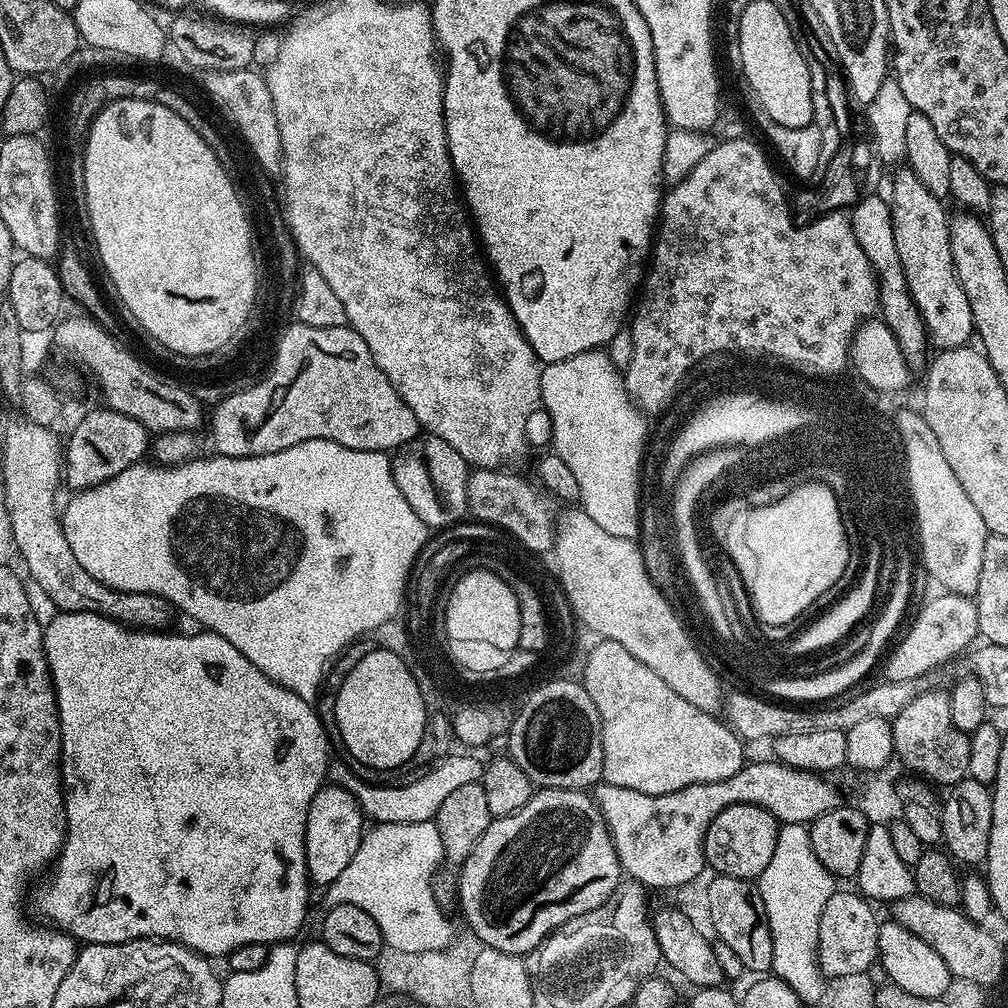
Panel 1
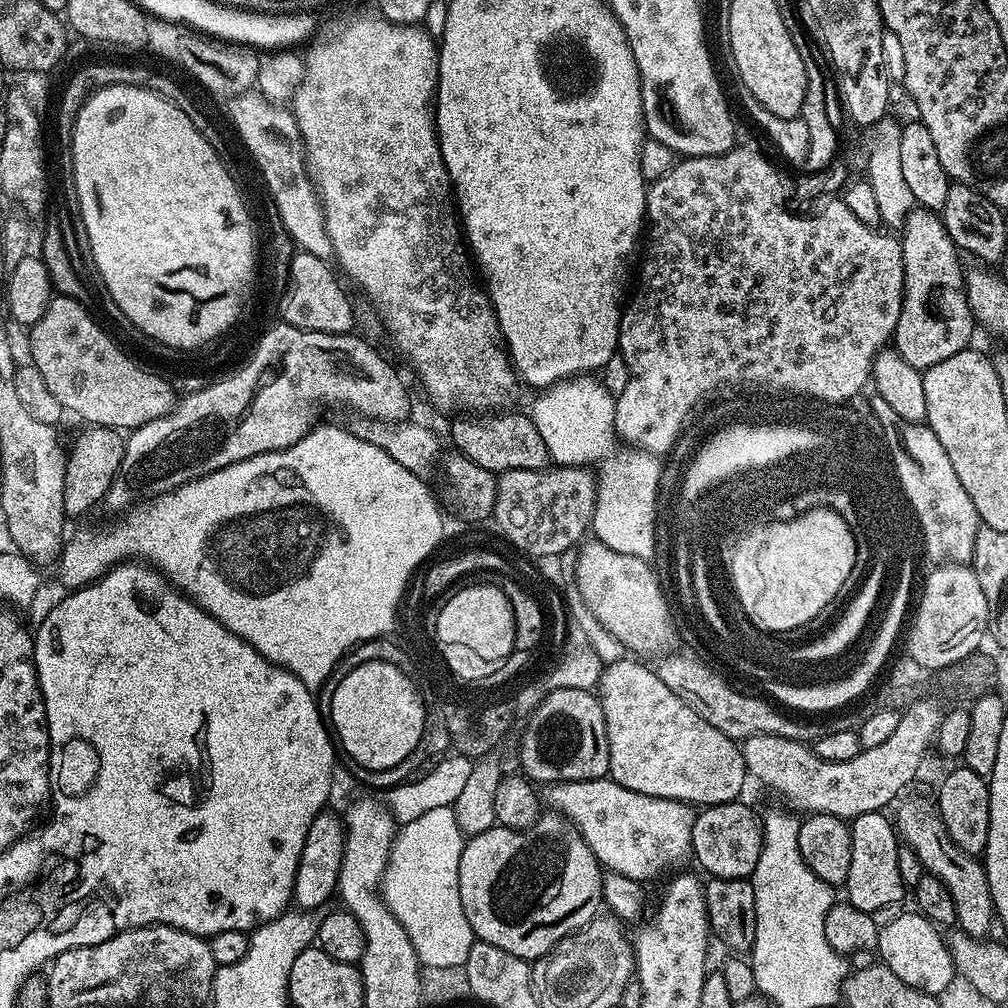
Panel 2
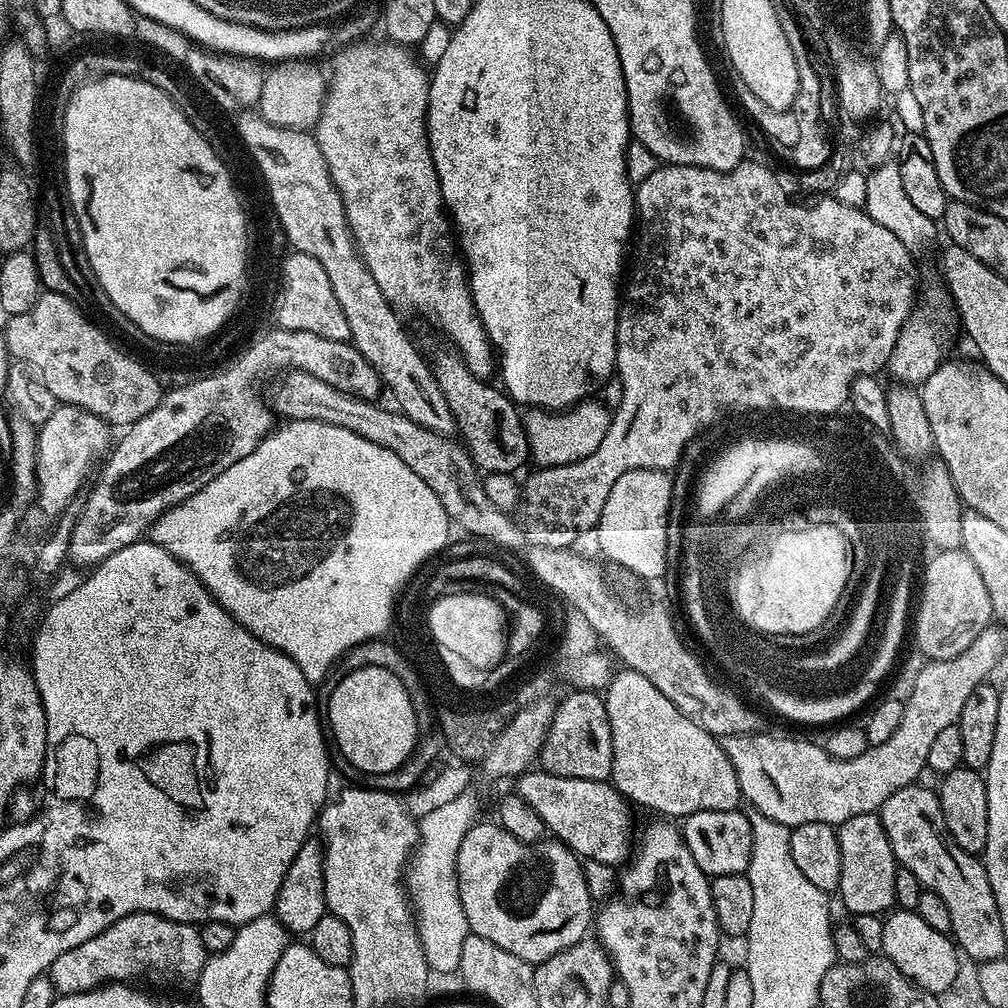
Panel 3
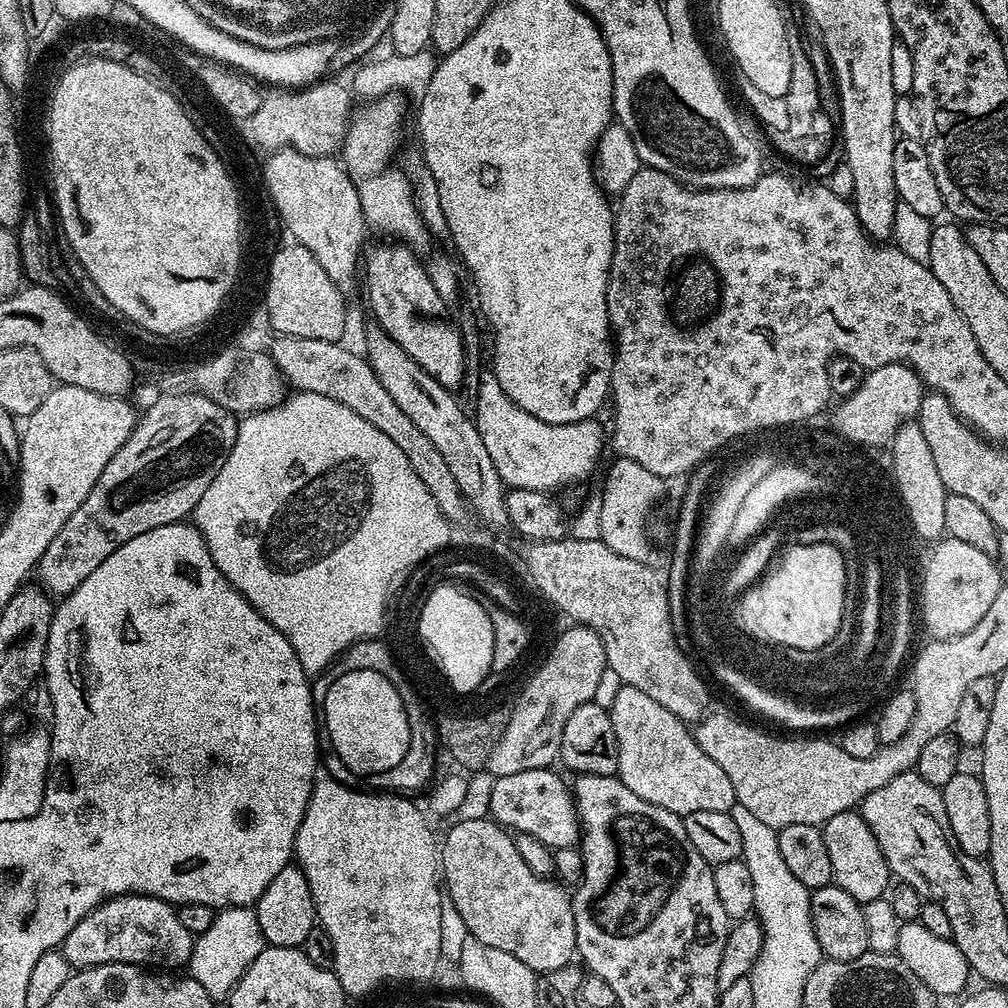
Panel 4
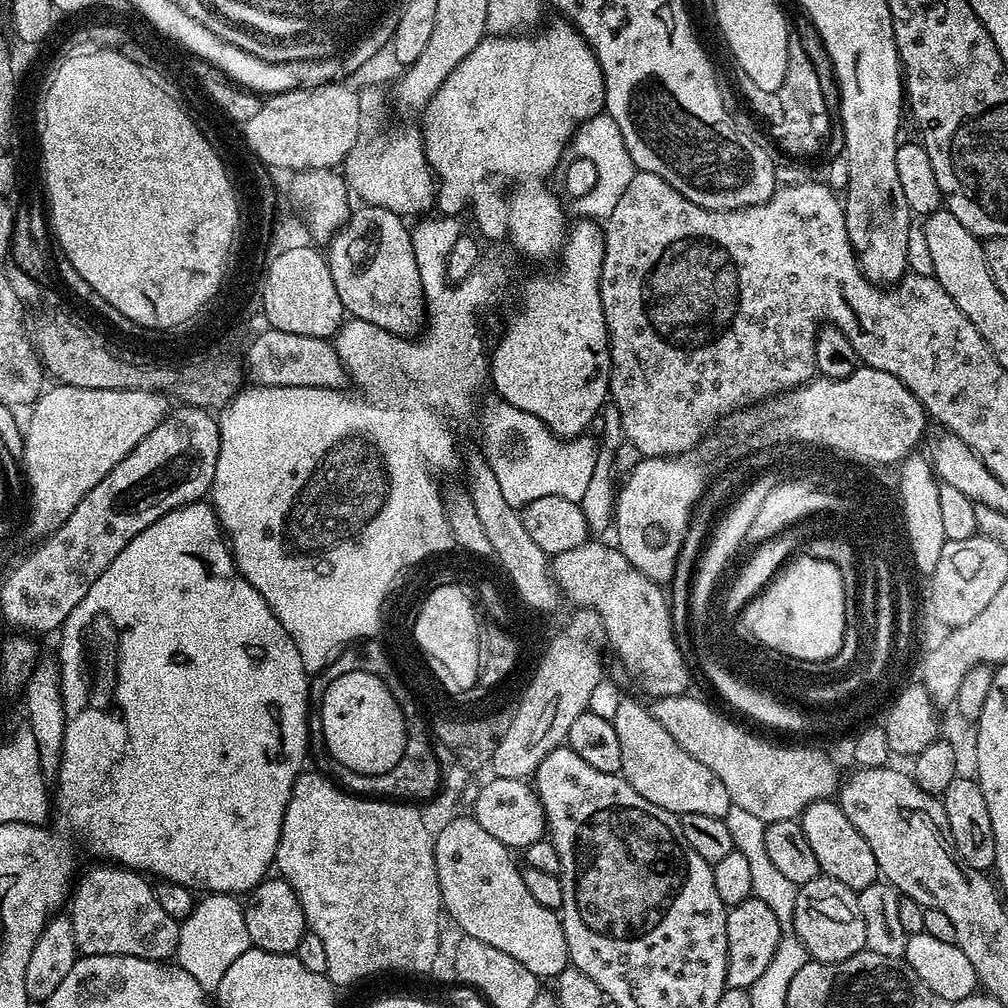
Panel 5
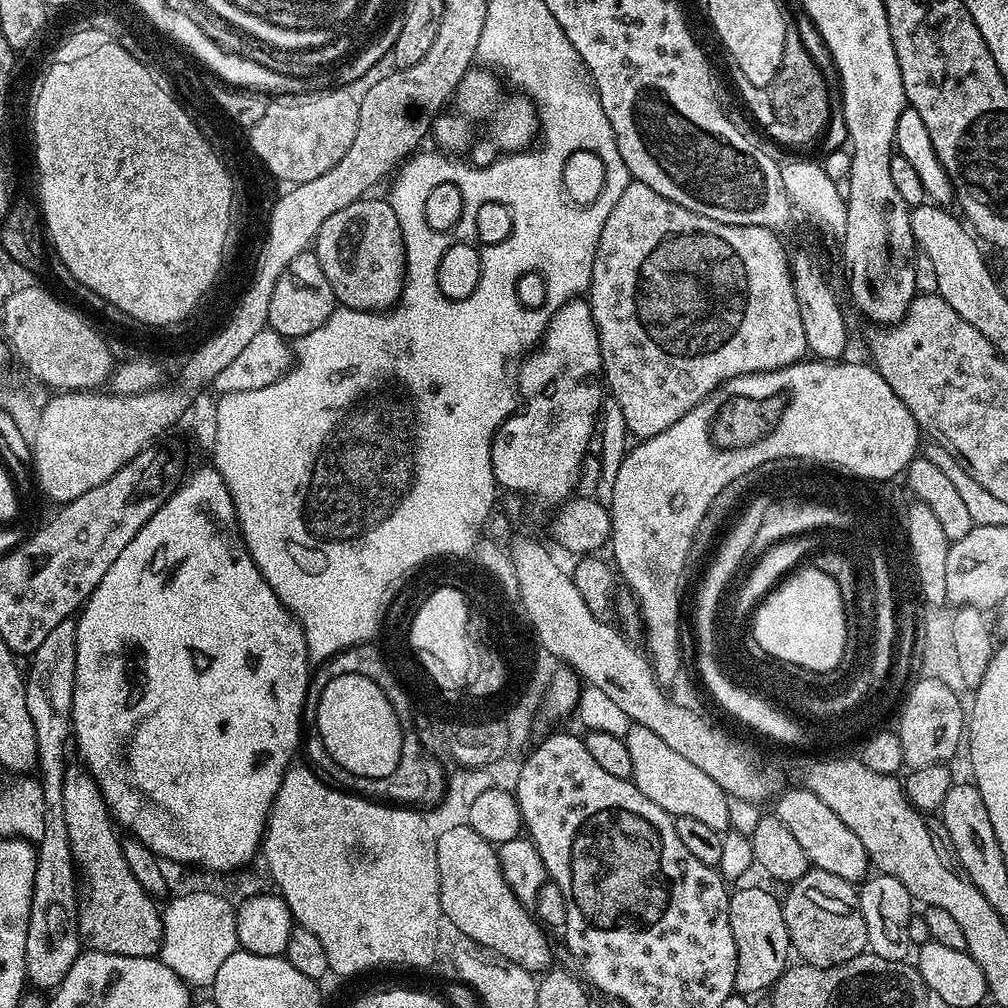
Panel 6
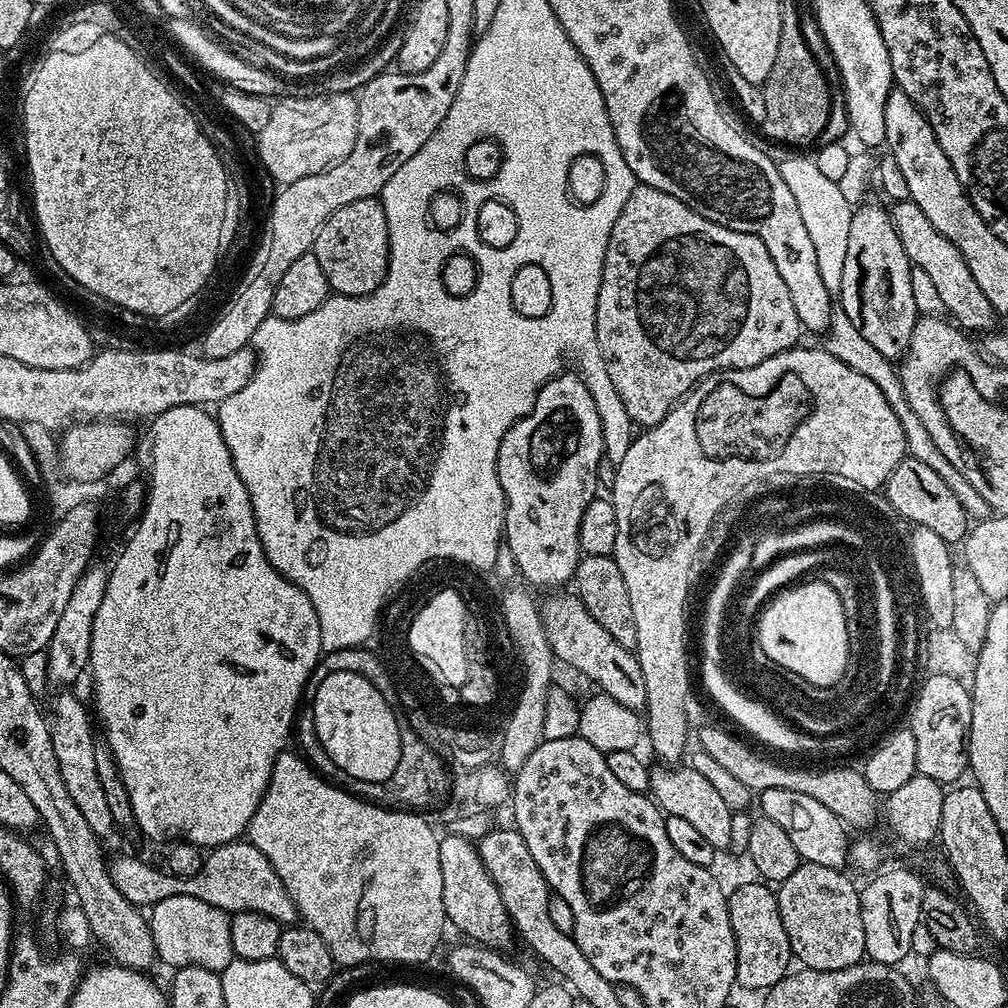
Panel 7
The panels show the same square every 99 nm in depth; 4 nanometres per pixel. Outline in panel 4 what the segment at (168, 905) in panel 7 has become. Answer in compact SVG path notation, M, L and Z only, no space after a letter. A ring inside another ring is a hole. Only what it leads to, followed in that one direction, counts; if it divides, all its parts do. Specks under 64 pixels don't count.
M229 906L216 912L210 930L195 937L192 956L186 965L193 980L199 982L202 990L214 1002L223 1001L232 992L232 988L246 974L256 958L262 954L266 941L258 926L255 907Z

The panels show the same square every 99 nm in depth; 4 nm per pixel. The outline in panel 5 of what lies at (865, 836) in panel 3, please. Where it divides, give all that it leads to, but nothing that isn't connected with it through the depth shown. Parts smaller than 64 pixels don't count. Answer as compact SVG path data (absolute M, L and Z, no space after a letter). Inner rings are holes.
M831 799L814 802L804 811L803 816L799 817L799 822L806 839L814 849L814 855L818 857L823 875L832 876L853 890L877 883L880 867L878 862L874 862L874 850L870 850L866 838L862 838L858 830L854 830L854 822L846 818L839 803Z

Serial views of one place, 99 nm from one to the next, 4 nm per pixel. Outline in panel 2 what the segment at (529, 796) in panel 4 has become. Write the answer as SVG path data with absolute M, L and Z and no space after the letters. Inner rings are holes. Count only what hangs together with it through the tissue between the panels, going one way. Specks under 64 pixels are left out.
M611 778L554 784L547 792L547 803L576 825L609 873L647 882L692 856L692 827L698 812L683 800L638 794Z

